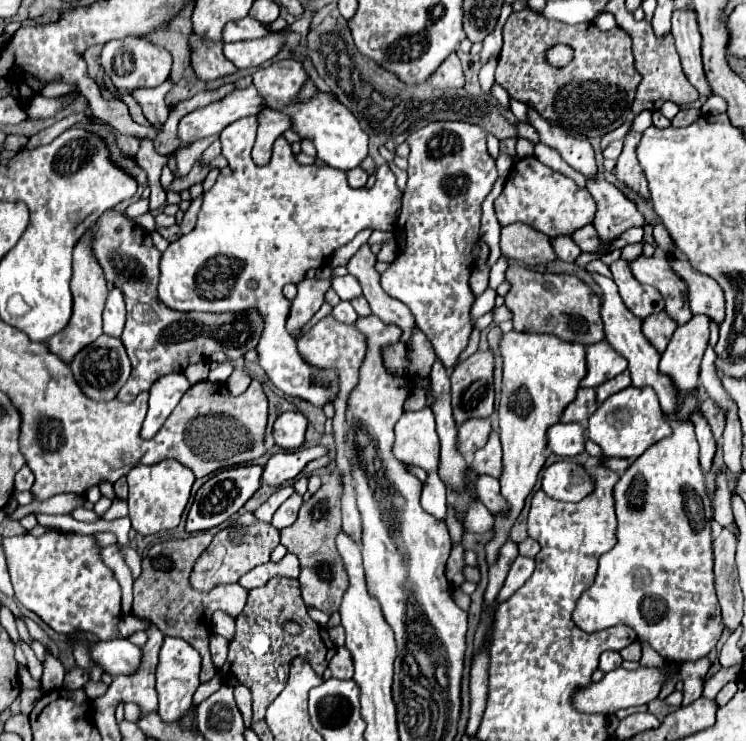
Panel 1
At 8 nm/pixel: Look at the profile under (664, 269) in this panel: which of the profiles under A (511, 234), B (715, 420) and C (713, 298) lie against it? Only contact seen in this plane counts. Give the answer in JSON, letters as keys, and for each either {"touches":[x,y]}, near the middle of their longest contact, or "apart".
{"A":"apart","B":"apart","C":{"touches":[682,281]}}

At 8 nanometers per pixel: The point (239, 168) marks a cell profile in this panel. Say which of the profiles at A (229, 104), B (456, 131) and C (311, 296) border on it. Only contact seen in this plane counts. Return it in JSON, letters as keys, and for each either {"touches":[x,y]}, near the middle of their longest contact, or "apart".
{"A":{"touches":[234,121]},"B":{"touches":[399,211]},"C":{"touches":[286,320]}}

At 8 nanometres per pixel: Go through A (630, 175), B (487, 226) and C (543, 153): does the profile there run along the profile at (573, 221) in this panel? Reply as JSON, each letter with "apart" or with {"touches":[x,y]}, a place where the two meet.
{"A":"apart","B":{"touches":[493,206]},"C":{"touches":[551,167]}}

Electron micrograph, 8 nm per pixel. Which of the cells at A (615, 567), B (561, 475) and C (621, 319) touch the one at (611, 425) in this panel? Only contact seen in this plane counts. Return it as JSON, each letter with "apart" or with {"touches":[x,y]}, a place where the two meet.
{"A":{"touches":[659,439]},"B":"apart","C":{"touches":[654,391]}}

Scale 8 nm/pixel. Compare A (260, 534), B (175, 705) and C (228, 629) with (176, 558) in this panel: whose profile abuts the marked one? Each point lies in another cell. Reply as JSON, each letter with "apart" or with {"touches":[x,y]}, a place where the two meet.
{"A":{"touches":[191,569]},"B":{"touches":[193,648]},"C":{"touches":[221,611]}}

